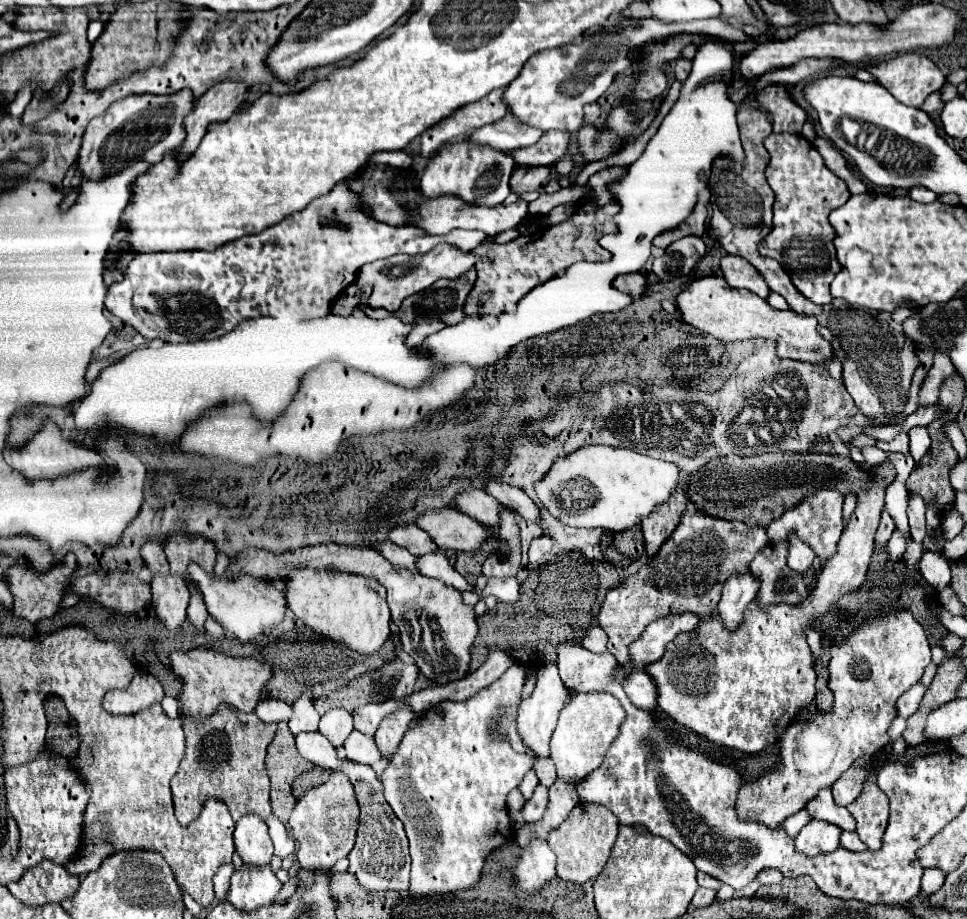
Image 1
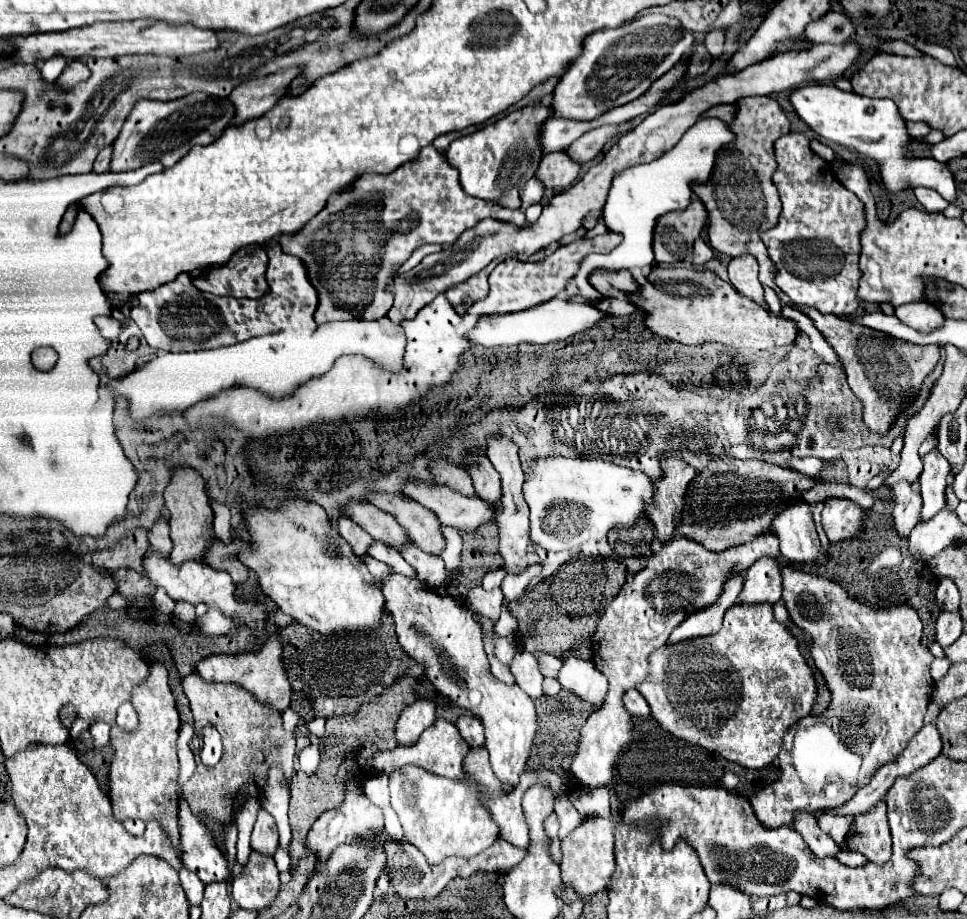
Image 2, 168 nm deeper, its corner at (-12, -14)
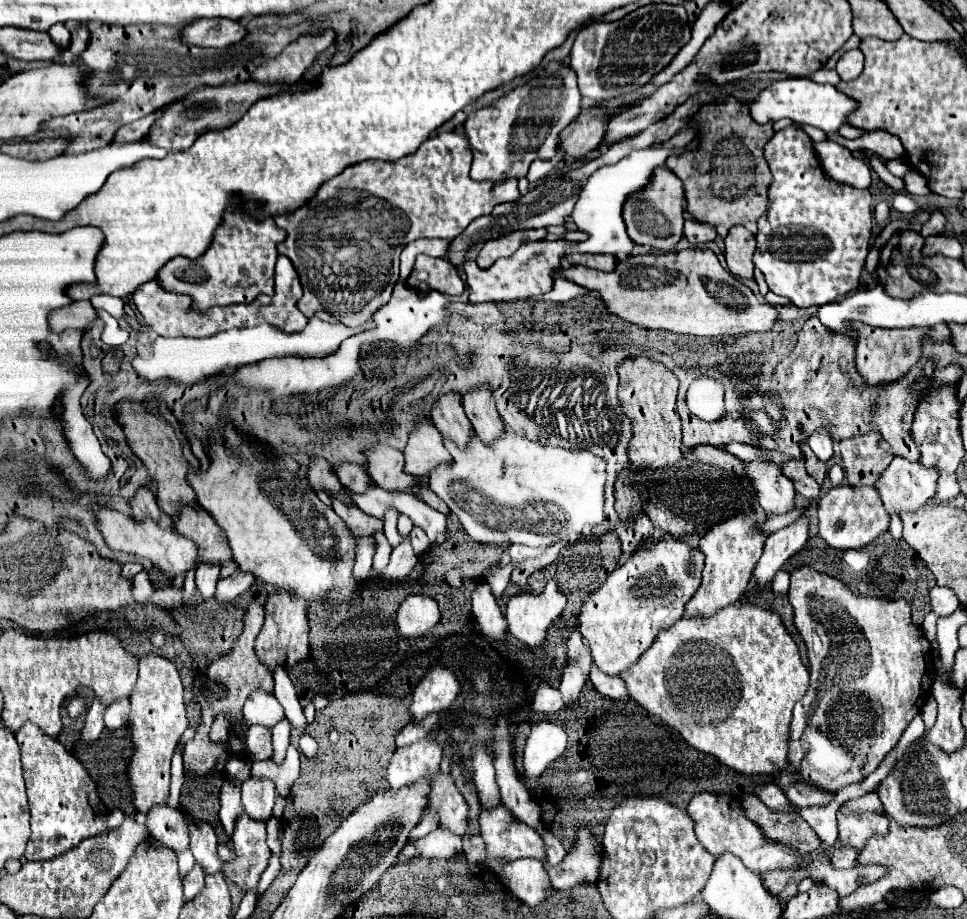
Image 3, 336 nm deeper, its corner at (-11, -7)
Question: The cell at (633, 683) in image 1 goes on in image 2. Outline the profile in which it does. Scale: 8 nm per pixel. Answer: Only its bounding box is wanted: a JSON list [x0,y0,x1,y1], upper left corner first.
[623,689,651,717]

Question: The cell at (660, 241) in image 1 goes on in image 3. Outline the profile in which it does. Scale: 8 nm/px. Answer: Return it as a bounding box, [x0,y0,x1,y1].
[624,166,686,252]

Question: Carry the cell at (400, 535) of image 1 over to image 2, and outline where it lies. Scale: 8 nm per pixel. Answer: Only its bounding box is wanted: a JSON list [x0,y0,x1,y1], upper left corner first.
[345,499,409,551]

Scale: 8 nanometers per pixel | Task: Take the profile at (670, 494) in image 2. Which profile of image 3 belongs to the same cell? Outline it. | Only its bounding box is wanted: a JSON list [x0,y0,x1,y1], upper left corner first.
[618,358,684,472]

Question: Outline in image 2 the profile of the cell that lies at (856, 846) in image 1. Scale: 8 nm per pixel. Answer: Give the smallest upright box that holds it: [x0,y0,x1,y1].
[837,851,867,867]

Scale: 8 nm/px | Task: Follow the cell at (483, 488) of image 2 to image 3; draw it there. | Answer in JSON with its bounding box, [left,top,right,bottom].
[430,394,474,450]

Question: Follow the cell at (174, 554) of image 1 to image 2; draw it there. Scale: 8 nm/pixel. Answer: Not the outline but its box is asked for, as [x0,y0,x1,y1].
[163,465,213,565]

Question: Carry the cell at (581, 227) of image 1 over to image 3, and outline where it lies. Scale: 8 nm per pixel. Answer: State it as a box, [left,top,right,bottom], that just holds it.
[464,240,574,302]

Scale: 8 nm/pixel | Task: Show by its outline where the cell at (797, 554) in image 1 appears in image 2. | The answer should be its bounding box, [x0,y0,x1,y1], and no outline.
[771,499,821,563]

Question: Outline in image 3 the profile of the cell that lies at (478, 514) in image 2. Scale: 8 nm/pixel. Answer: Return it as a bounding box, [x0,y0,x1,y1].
[368,446,426,494]

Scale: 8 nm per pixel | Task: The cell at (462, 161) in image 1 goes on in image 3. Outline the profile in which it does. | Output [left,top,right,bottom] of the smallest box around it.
[464,62,580,184]

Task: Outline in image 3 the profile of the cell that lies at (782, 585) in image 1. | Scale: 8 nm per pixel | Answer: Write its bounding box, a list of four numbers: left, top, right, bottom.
[778,566,934,792]

